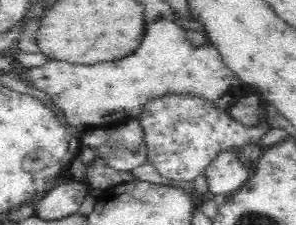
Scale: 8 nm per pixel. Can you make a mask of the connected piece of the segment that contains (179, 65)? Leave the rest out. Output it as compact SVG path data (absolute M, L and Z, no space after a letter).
M159 19L146 23L141 45L129 56L99 64L69 64L69 61L51 58L48 63L23 74L29 86L43 90L63 112L65 123L76 126L107 127L113 122L125 121L127 116L139 115L145 104L166 95L194 95L207 101L235 102L241 97L244 82L226 64L218 48L213 45L195 45L186 36L179 23Z

